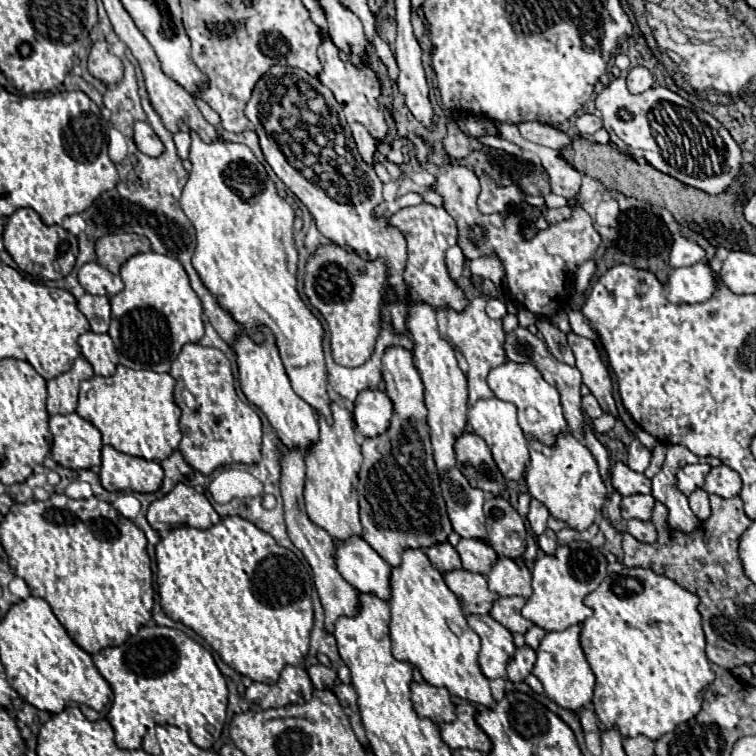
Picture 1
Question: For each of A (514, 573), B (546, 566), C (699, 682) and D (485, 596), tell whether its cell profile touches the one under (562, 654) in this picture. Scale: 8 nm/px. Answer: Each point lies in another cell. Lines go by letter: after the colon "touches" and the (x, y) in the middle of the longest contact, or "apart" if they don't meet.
A: apart
B: touches (564, 629)
C: touches (588, 664)
D: apart

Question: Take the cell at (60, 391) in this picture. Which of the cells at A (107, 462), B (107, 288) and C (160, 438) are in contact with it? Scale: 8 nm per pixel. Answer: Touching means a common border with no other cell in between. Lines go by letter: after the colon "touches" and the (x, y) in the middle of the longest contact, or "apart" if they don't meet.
A: apart
B: apart
C: touches (78, 390)

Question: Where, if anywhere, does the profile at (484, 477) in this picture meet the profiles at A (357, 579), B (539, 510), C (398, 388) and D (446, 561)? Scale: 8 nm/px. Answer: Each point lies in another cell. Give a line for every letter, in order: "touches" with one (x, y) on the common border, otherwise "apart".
A: apart
B: apart
C: apart
D: apart

